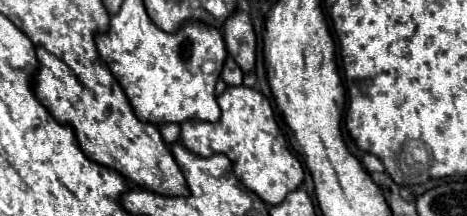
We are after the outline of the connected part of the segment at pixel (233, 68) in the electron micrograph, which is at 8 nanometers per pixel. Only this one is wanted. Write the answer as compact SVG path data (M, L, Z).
M231 58L225 60L221 78L225 80L227 86L239 86L239 84L243 84L243 72L241 72L241 68L235 64L235 60L231 60Z

